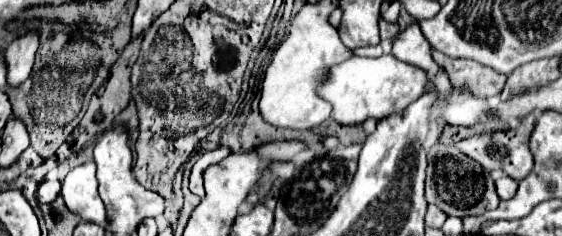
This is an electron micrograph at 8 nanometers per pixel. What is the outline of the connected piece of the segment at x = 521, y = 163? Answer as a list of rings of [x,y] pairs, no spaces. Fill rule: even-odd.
[[[530,113],[526,117],[520,119],[520,125],[516,129],[508,129],[508,131],[488,131],[488,133],[480,133],[480,135],[472,135],[468,139],[456,141],[454,147],[458,151],[462,151],[464,155],[468,155],[470,159],[474,159],[476,163],[480,163],[484,169],[492,171],[492,169],[502,169],[508,177],[522,181],[530,171],[532,171],[532,153],[528,149],[528,139],[530,133],[534,129],[536,123],[536,113]]]

